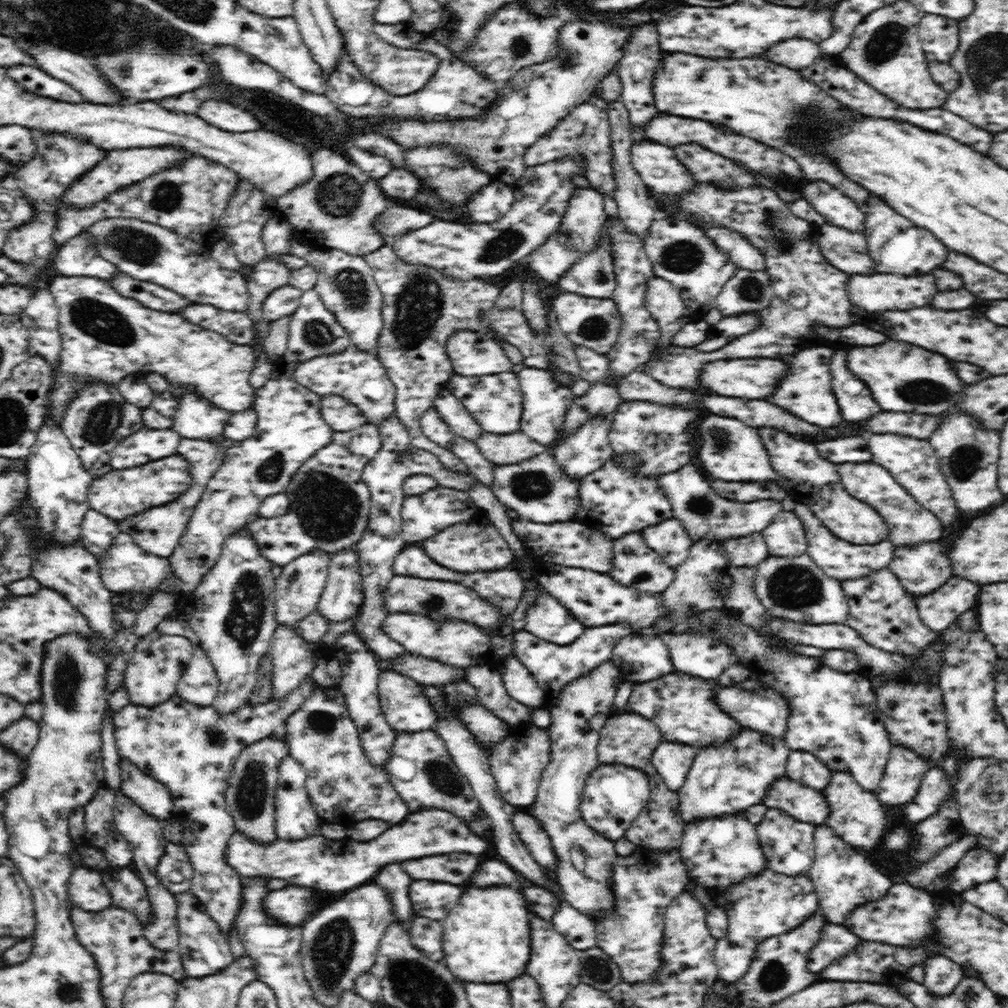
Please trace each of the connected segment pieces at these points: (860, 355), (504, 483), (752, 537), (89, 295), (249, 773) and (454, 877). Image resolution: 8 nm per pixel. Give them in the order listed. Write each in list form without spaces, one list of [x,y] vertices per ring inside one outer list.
[[[892,339],[876,346],[851,347],[847,352],[850,370],[868,384],[883,411],[938,416],[952,411],[964,396],[966,384],[956,375],[953,362],[942,354]]]
[[[548,445],[542,454],[520,464],[497,466],[493,470],[492,492],[507,508],[518,512],[523,519],[550,524],[572,521],[579,505],[579,480],[570,480],[559,467],[553,455],[554,445]]]
[[[760,532],[725,540],[723,552],[725,552],[732,569],[737,567],[757,568],[770,555],[764,537]]]
[[[55,273],[47,288],[54,296],[59,309],[62,352],[60,368],[53,377],[53,383],[47,393],[45,418],[51,418],[54,423],[61,425],[66,404],[74,398],[82,382],[119,384],[122,378],[130,374],[136,376],[148,372],[162,374],[168,380],[172,388],[170,392],[176,398],[182,398],[186,392],[196,392],[218,408],[230,413],[248,410],[255,404],[254,388],[249,384],[251,372],[256,366],[256,356],[251,345],[234,344],[222,334],[194,326],[176,314],[164,314],[148,309],[136,299],[124,298],[118,294],[104,279],[87,276],[68,277]]]
[[[266,737],[241,749],[232,767],[226,790],[228,813],[235,822],[237,832],[260,845],[270,845],[279,840],[275,827],[275,797],[279,788],[278,766],[288,755],[289,748],[286,742]]]
[[[442,854],[404,862],[404,870],[412,880],[434,880],[448,884],[464,884],[480,864],[472,854]]]

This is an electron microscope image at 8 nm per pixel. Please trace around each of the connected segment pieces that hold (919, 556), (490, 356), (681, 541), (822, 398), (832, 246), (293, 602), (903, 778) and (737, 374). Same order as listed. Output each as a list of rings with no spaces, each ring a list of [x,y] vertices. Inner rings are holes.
[[[939,539],[938,542],[895,550],[896,556],[888,568],[896,574],[911,596],[930,594],[938,590],[938,586],[946,584],[952,576],[952,566],[942,550],[942,544]]]
[[[456,332],[448,338],[446,351],[453,372],[460,376],[482,377],[512,370],[512,362],[502,346],[482,333]]]
[[[672,517],[664,522],[647,526],[640,531],[645,545],[656,551],[672,569],[680,567],[686,560],[693,544],[682,523]]]
[[[816,346],[810,350],[802,350],[798,354],[788,354],[782,360],[788,364],[788,376],[780,382],[778,390],[770,396],[770,402],[792,412],[794,416],[822,426],[822,428],[830,428],[830,426],[838,426],[842,422],[842,414],[838,410],[832,386],[830,386],[830,360],[836,350],[832,348],[824,348],[824,346]]]
[[[825,222],[821,227],[817,227],[817,233],[817,244],[820,245],[821,253],[828,264],[850,275],[876,273],[874,261],[868,254],[868,243],[864,229],[861,229],[860,232],[850,232],[845,228],[832,226]]]
[[[314,550],[310,554],[298,556],[283,567],[282,574],[276,578],[275,621],[284,626],[297,626],[302,618],[316,610],[317,602],[324,590],[328,572],[330,572],[331,556],[327,552]]]
[[[892,745],[886,771],[876,791],[878,799],[896,806],[912,802],[922,778],[936,766],[932,759],[918,755],[906,745]]]
[[[742,358],[742,360],[720,360],[710,362],[702,370],[702,386],[712,390],[720,396],[736,396],[736,398],[750,398],[750,400],[766,400],[772,390],[776,390],[776,384],[784,378],[786,364],[780,360],[758,360],[758,358]]]

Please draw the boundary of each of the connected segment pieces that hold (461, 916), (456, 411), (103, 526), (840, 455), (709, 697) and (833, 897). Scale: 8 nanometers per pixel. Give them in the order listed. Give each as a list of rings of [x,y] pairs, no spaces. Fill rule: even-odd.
[[[470,886],[444,926],[444,962],[466,982],[508,982],[526,972],[530,960],[530,910],[520,888]]]
[[[447,388],[440,390],[438,398],[434,401],[434,408],[442,420],[448,424],[452,433],[469,441],[480,439],[483,431],[475,422],[465,406]]]
[[[94,509],[87,510],[80,525],[80,539],[84,547],[96,555],[98,562],[120,534],[114,519]]]
[[[838,438],[820,442],[816,446],[820,456],[834,464],[870,462],[872,454],[868,452],[868,444],[864,438]]]
[[[674,672],[654,682],[636,684],[632,688],[628,708],[640,716],[650,718],[662,730],[663,740],[682,742],[700,750],[706,746],[722,744],[740,732],[740,723],[722,711],[714,700],[712,690],[716,686],[716,680],[702,680]]]
[[[826,823],[817,825],[814,845],[815,857],[812,868],[806,875],[813,882],[817,894],[818,912],[824,915],[828,922],[841,925],[856,906],[878,900],[892,888],[892,880],[872,866],[864,851],[858,851],[844,842]]]

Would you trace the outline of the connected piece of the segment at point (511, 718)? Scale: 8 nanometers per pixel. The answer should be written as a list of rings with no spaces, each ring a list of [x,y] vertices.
[[[488,666],[466,670],[468,682],[477,690],[478,699],[486,709],[502,718],[510,726],[532,722],[532,709],[512,698],[502,682],[502,676]]]

